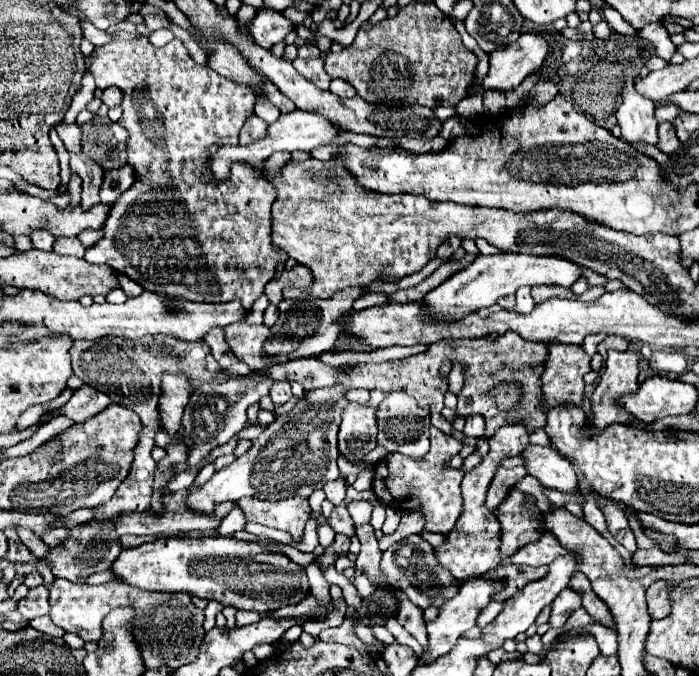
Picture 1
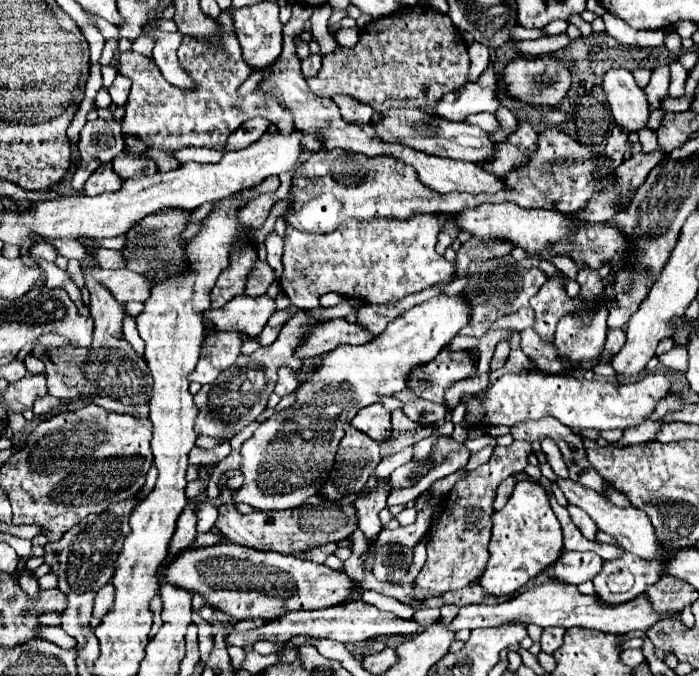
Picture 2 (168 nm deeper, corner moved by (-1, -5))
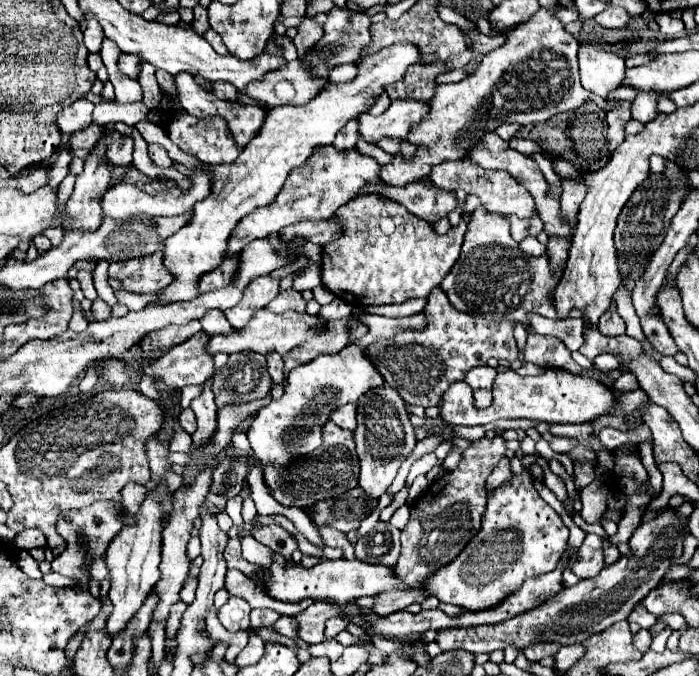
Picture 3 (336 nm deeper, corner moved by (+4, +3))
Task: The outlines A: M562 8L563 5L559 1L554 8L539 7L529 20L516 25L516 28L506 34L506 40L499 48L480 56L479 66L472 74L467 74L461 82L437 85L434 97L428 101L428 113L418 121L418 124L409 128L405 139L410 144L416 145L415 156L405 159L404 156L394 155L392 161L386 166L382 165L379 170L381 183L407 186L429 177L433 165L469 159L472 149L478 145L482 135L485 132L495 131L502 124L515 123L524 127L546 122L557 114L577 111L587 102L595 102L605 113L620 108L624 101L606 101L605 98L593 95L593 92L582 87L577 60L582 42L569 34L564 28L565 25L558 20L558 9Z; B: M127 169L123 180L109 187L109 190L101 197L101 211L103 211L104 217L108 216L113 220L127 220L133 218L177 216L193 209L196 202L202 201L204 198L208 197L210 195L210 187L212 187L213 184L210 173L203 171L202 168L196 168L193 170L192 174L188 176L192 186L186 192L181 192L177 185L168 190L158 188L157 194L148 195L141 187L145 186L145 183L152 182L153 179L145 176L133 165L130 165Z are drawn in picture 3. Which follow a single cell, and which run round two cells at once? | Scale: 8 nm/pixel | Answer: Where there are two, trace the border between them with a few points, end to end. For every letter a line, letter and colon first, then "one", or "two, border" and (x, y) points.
A: one
B: one

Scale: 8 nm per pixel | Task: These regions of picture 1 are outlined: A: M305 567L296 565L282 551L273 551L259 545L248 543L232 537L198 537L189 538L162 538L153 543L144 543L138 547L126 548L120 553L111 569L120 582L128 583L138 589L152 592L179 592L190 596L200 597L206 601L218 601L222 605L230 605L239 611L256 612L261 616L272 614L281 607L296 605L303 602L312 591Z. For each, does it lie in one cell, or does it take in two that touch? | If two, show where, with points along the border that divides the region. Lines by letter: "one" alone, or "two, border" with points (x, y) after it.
A: one

